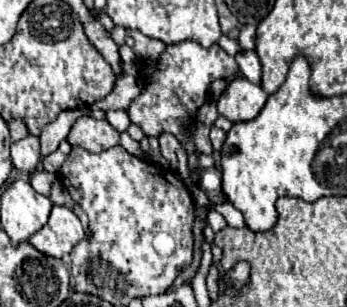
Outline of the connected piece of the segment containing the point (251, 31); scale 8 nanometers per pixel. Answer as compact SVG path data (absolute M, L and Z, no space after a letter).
M250 24L242 26L238 44L242 46L242 50L254 50L256 48L256 26L250 26Z

